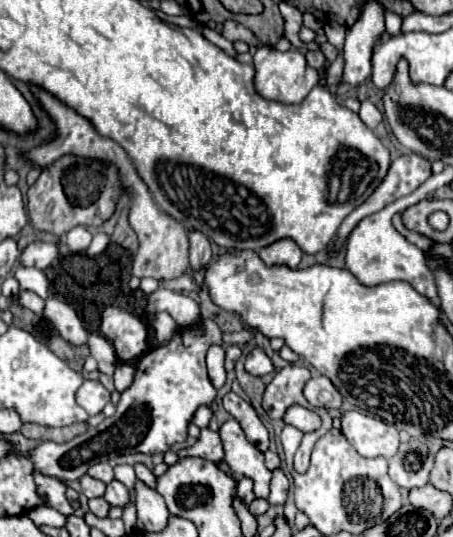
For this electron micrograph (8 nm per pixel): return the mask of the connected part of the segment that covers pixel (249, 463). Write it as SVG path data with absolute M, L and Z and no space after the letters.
M233 418L227 420L219 428L219 436L221 436L221 440L227 440L227 464L233 472L235 480L251 478L255 498L267 498L271 472L265 468L263 454L247 442L237 420L233 420Z

